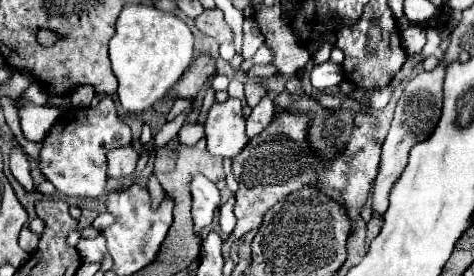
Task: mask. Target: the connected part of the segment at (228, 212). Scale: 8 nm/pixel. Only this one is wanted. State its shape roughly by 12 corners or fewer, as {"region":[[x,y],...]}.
{"region":[[235,196],[220,208],[219,223],[224,234],[230,234],[236,224],[233,212]]}

